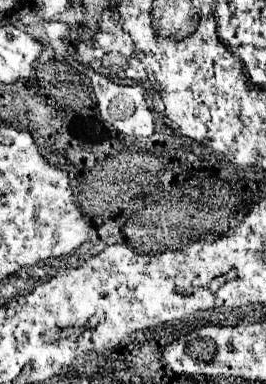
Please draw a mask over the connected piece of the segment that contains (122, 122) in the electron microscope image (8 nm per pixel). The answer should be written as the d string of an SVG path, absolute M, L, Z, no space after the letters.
M89 68L89 78L93 80L97 106L101 118L115 126L121 134L129 136L151 136L153 134L153 114L147 106L147 88L141 84L115 84L105 76L95 74Z

